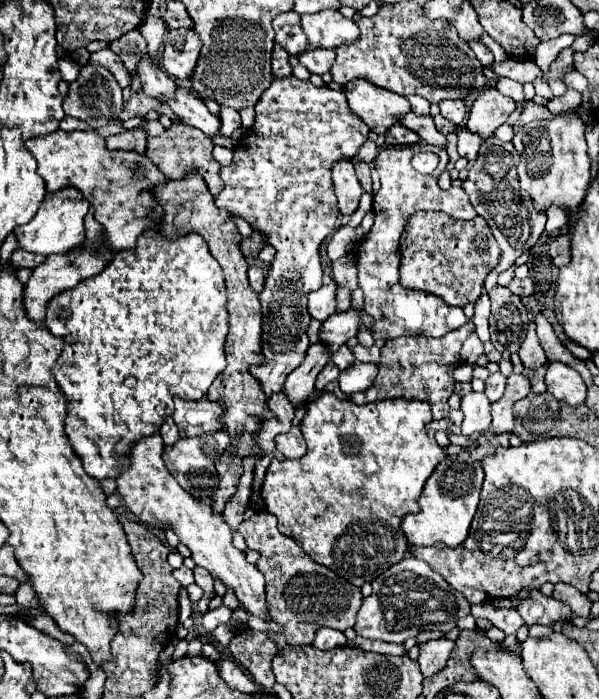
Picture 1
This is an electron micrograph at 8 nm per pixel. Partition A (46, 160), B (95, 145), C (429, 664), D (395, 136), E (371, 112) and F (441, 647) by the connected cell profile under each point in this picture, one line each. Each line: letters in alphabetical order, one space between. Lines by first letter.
A B
C F
D
E

